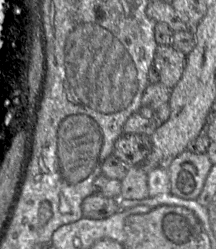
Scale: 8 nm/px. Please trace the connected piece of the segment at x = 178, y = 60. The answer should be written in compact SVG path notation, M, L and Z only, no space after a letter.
M158 45L154 65L160 76L160 82L172 89L180 80L185 66L187 55L170 45Z

